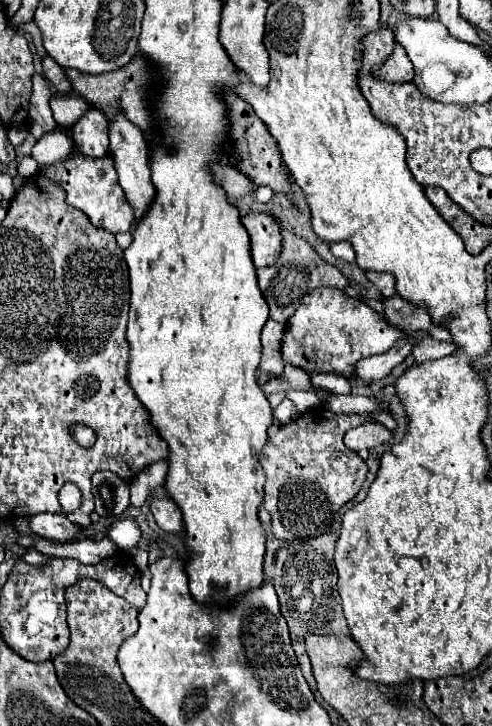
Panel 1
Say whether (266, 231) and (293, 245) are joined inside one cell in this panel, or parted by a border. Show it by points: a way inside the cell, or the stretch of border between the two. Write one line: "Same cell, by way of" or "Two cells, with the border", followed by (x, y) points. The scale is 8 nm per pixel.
Two cells, with the border (257, 269), (266, 266), (271, 266), (272, 264), (274, 264), (274, 262), (276, 262), (279, 253), (282, 251), (281, 236)

